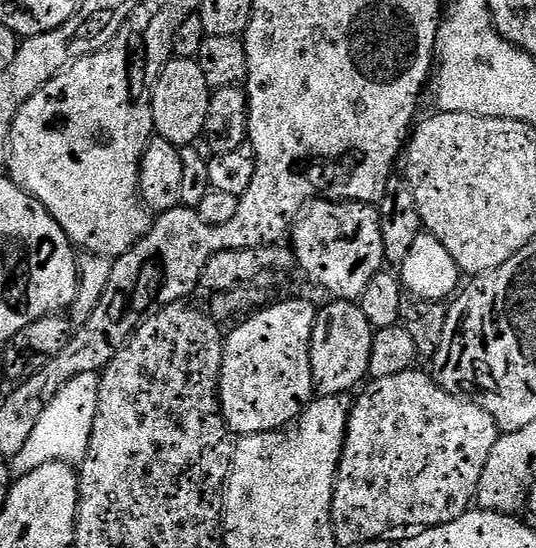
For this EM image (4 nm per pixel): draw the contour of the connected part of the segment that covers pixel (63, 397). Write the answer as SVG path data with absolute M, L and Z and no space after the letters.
M83 373L71 377L66 387L62 387L62 391L50 399L38 423L34 423L34 431L30 431L30 439L26 439L26 447L18 458L21 470L31 471L55 461L83 461L90 447L90 435L94 431L99 394L100 379L97 374Z

